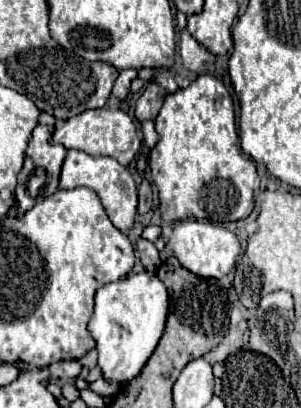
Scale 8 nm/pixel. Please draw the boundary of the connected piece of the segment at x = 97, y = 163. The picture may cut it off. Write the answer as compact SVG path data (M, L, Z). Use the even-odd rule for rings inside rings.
M70 149L66 153L64 165L62 165L62 173L60 173L60 189L74 189L74 187L90 187L98 193L110 221L114 223L114 227L118 227L120 231L126 231L134 225L134 217L136 217L136 205L138 205L138 195L136 195L136 183L132 179L132 173L122 167L116 159L112 157L92 157L84 151L76 151Z

